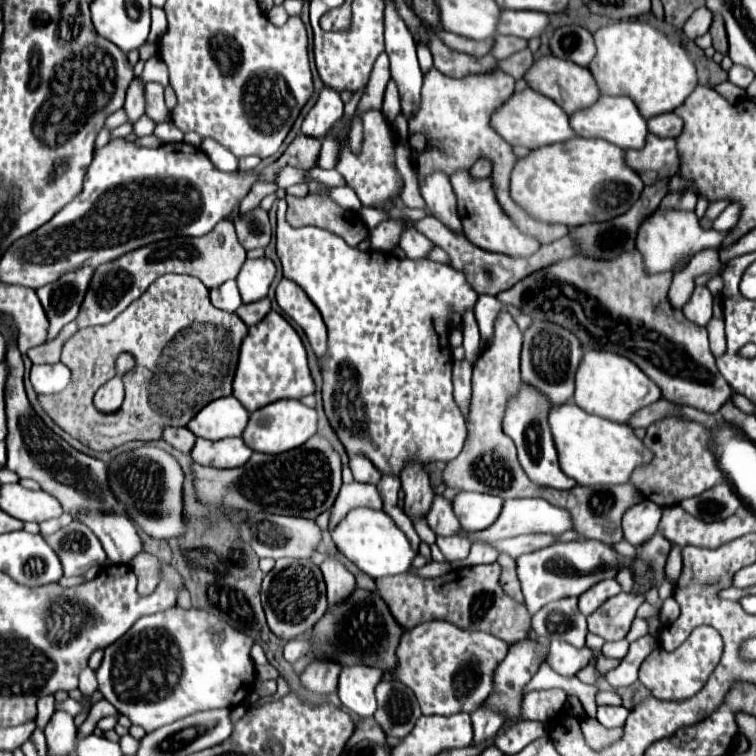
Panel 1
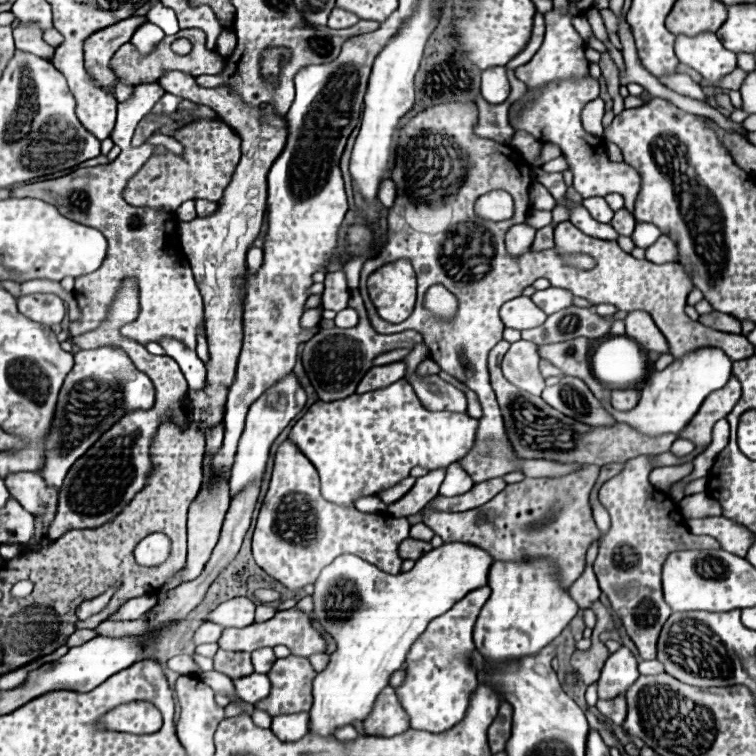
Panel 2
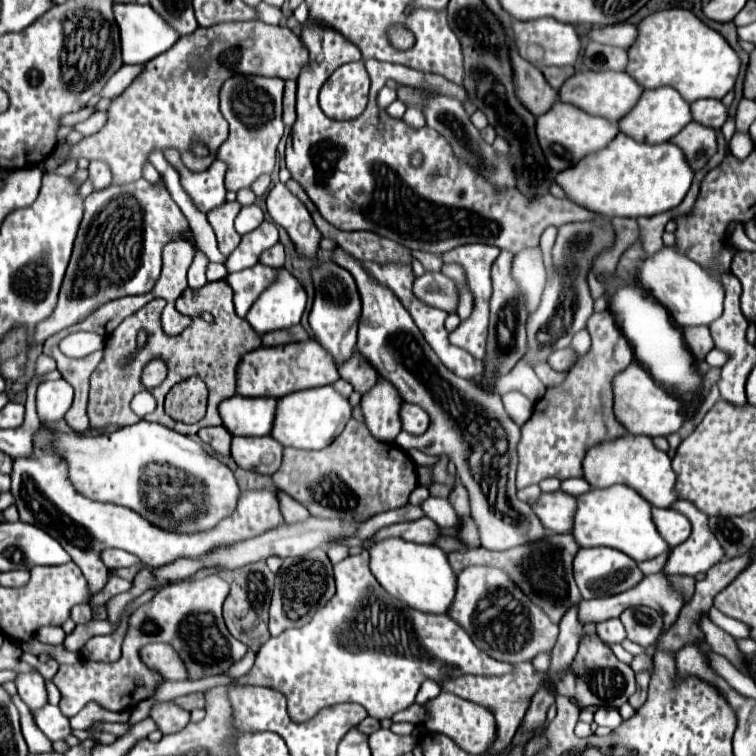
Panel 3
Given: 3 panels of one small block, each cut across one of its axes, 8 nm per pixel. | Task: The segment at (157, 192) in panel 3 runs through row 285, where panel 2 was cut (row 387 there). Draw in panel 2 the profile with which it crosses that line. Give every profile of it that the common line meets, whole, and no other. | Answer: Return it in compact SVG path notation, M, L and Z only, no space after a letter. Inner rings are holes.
M102 346L94 350L78 350L74 368L64 380L52 422L52 434L46 442L46 464L42 476L50 486L60 488L70 466L106 432L114 422L134 410L150 410L154 406L154 386L146 374L138 372L122 348Z

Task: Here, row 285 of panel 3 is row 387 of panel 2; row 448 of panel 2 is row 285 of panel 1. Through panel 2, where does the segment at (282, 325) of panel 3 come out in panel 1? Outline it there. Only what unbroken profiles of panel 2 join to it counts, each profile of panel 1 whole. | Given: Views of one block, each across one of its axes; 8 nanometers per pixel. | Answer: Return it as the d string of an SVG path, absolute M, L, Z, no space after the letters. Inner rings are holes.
M248 258L242 264L242 270L236 278L242 300L248 304L264 298L268 294L274 276L276 276L276 266L270 258L256 258L256 260Z

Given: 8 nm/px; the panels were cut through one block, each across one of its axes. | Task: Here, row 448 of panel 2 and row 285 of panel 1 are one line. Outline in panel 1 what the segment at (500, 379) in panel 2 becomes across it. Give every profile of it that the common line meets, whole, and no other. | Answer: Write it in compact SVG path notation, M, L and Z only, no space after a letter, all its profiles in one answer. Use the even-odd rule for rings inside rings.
M638 250L618 256L618 260L590 260L588 256L576 256L558 264L552 264L546 270L538 270L524 280L520 280L510 290L498 294L498 300L508 306L518 306L530 318L550 320L568 330L572 330L582 346L588 350L608 350L630 358L650 380L654 380L662 392L662 398L674 404L692 406L706 414L716 414L722 404L732 400L734 390L716 368L714 356L708 346L708 332L702 326L690 324L680 310L672 308L668 302L668 288L672 274L664 272L658 276L648 276L642 266L642 254Z

